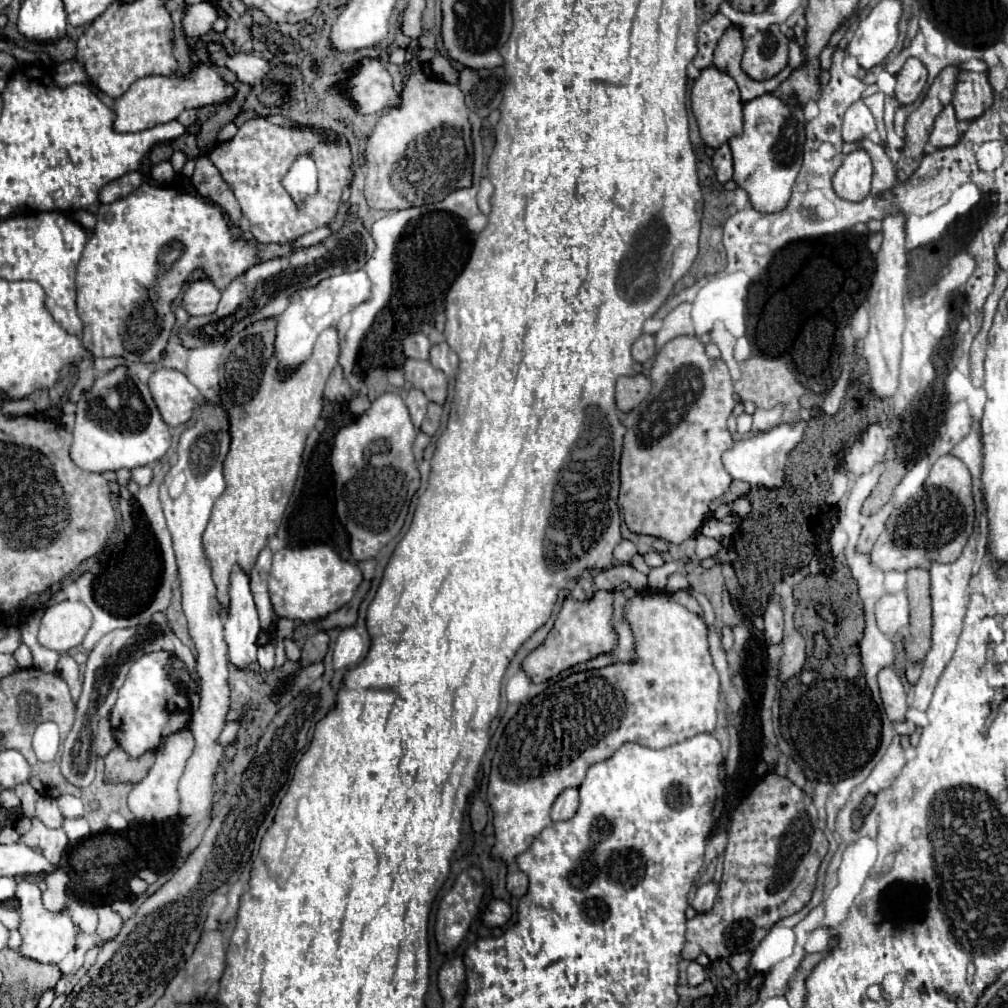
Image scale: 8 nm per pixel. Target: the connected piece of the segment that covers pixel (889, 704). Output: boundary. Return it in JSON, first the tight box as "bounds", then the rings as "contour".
{"bounds":[878,667,906,721],"contour":[[[884,667],[878,673],[880,699],[890,721],[902,721],[906,715],[906,691],[900,677],[892,667]]]}

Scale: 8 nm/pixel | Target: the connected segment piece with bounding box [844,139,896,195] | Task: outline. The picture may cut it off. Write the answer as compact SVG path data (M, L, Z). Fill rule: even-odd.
M858 139L852 143L844 143L844 155L854 151L854 149L864 149L872 157L874 165L874 175L872 175L872 195L878 195L882 191L888 191L896 183L896 169L892 159L888 157L886 149L878 143L872 143L870 139Z

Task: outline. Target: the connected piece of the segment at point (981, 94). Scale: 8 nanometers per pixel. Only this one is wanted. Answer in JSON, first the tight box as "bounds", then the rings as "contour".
{"bounds":[952,71,994,121],"contour":[[[960,71],[952,105],[956,111],[958,121],[972,121],[980,117],[986,107],[994,101],[992,87],[988,83],[986,73],[972,73],[972,71]]]}

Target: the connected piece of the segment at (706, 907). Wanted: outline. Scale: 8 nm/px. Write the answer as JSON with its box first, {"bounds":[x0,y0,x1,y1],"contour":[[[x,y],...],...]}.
{"bounds":[692,881,718,913],"contour":[[[710,881],[702,887],[698,887],[696,891],[696,897],[692,901],[692,907],[698,911],[698,913],[704,913],[704,911],[710,911],[714,907],[714,901],[716,901],[716,893],[718,893],[718,887]]]}

